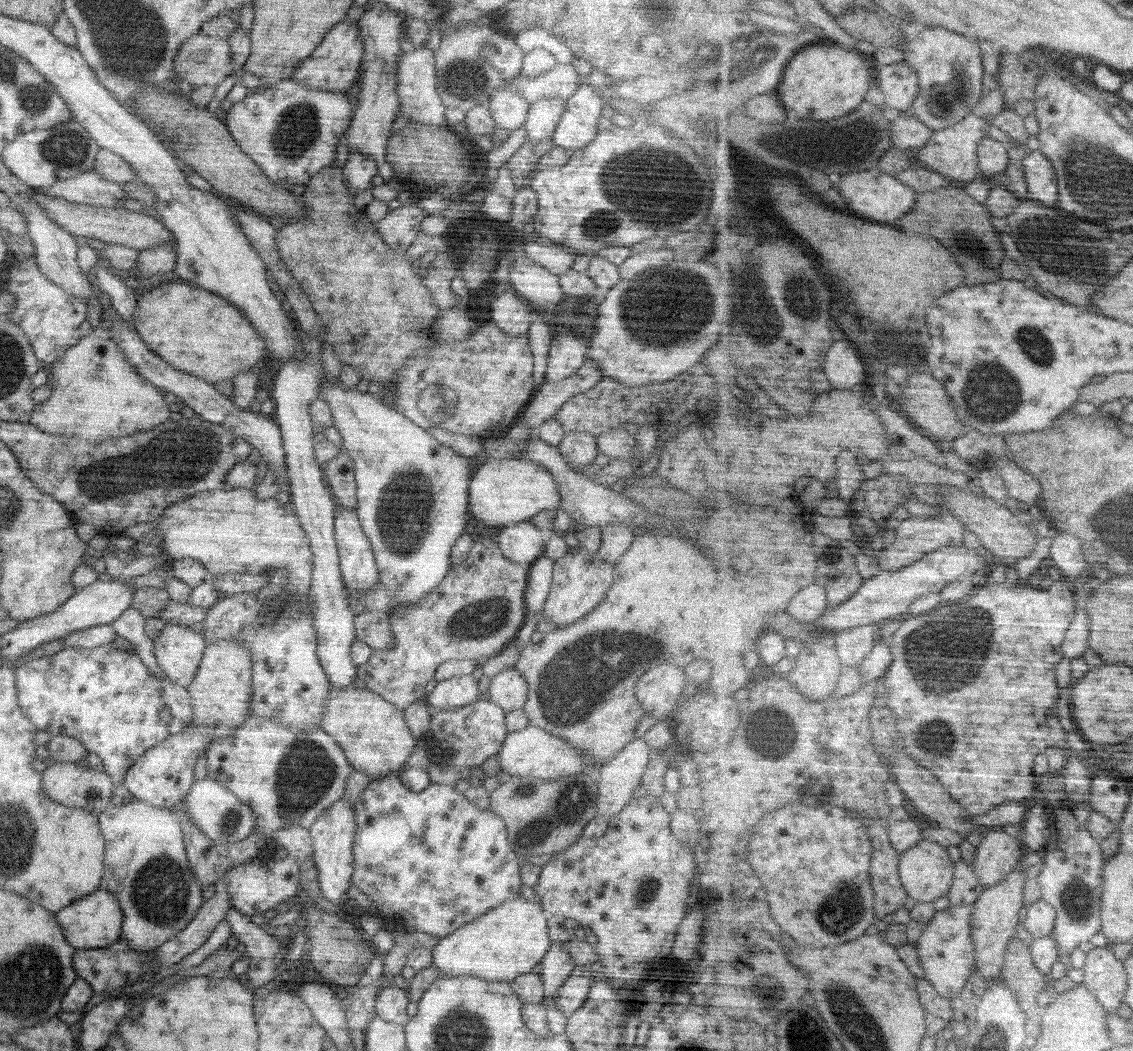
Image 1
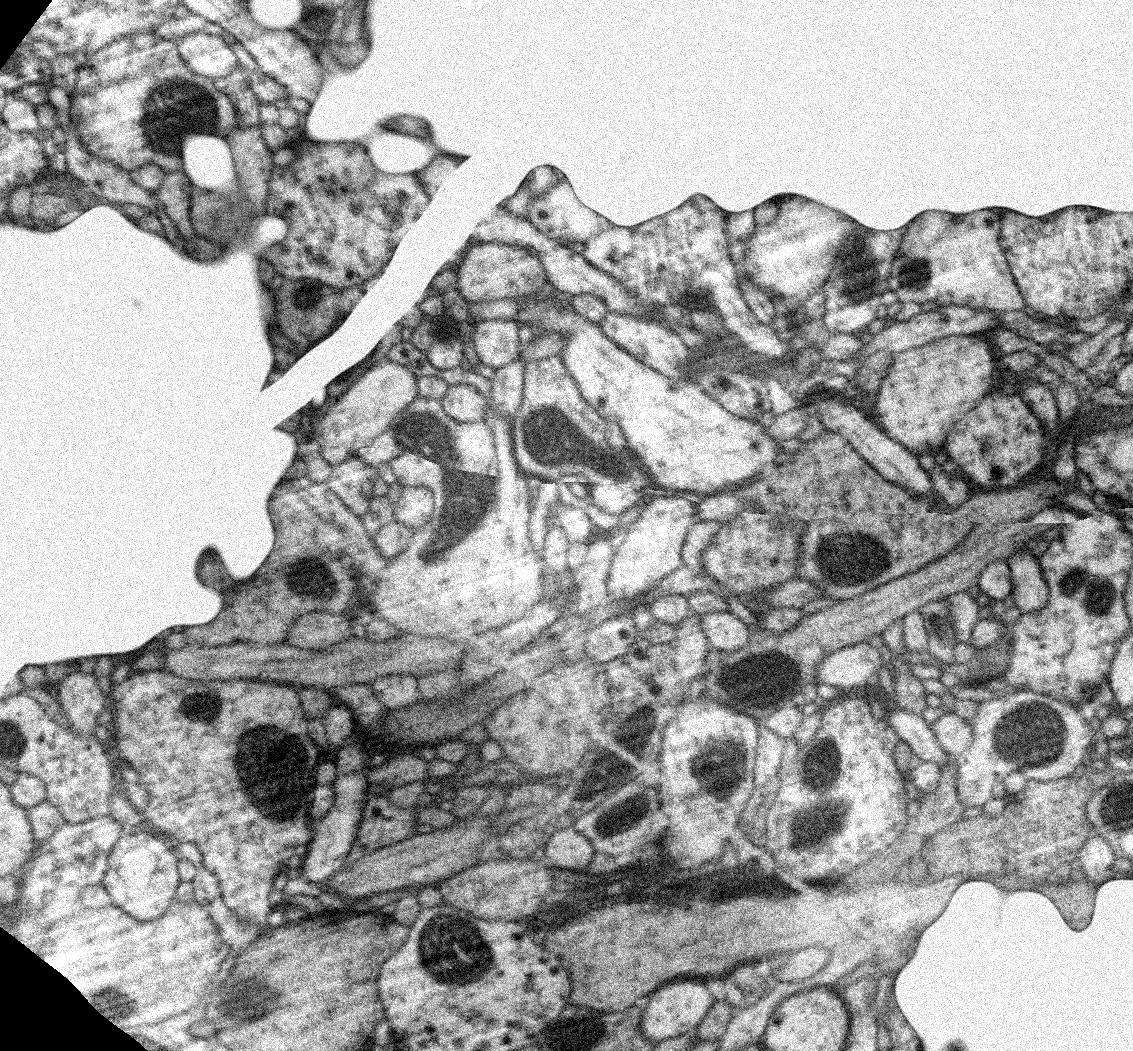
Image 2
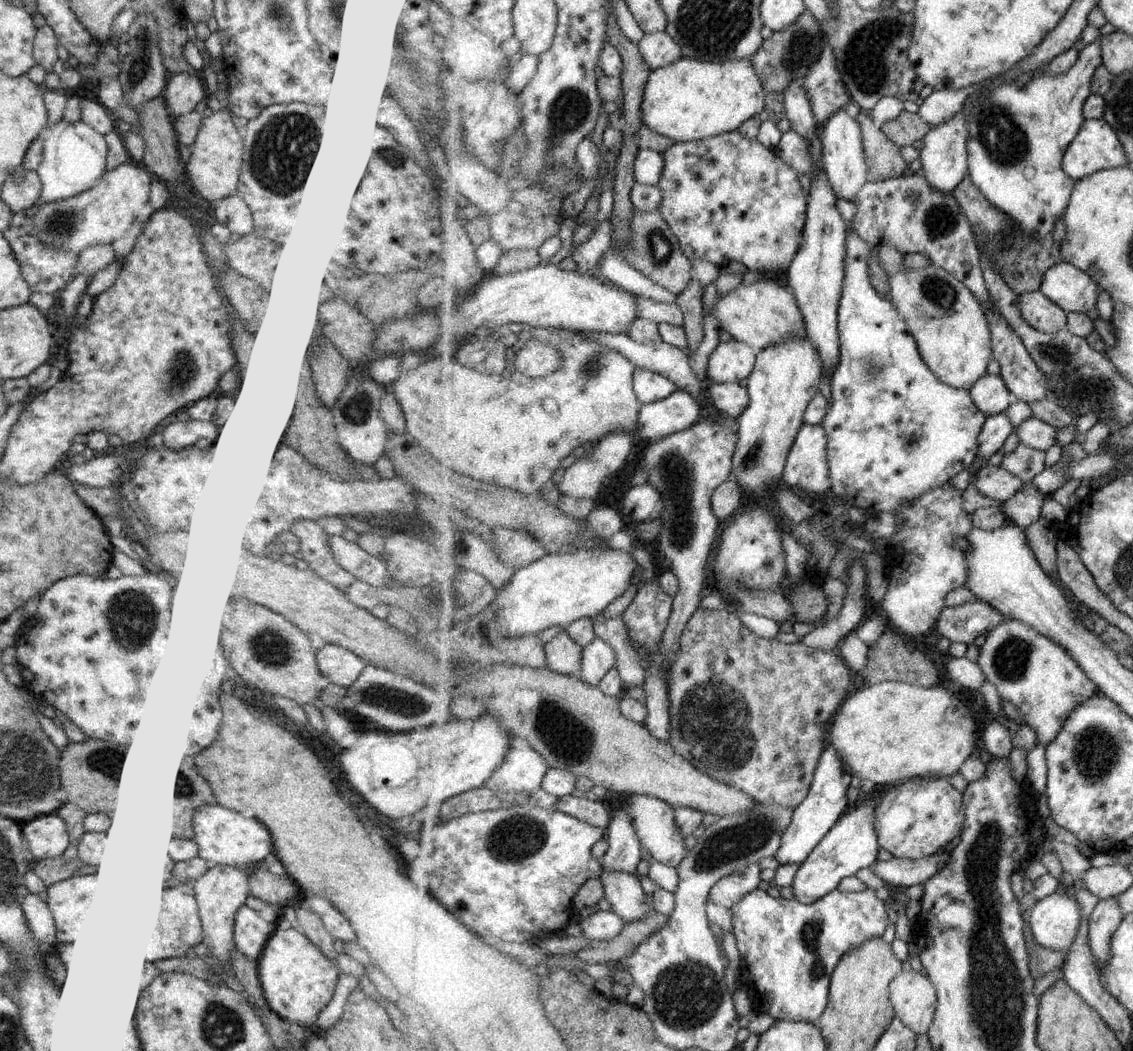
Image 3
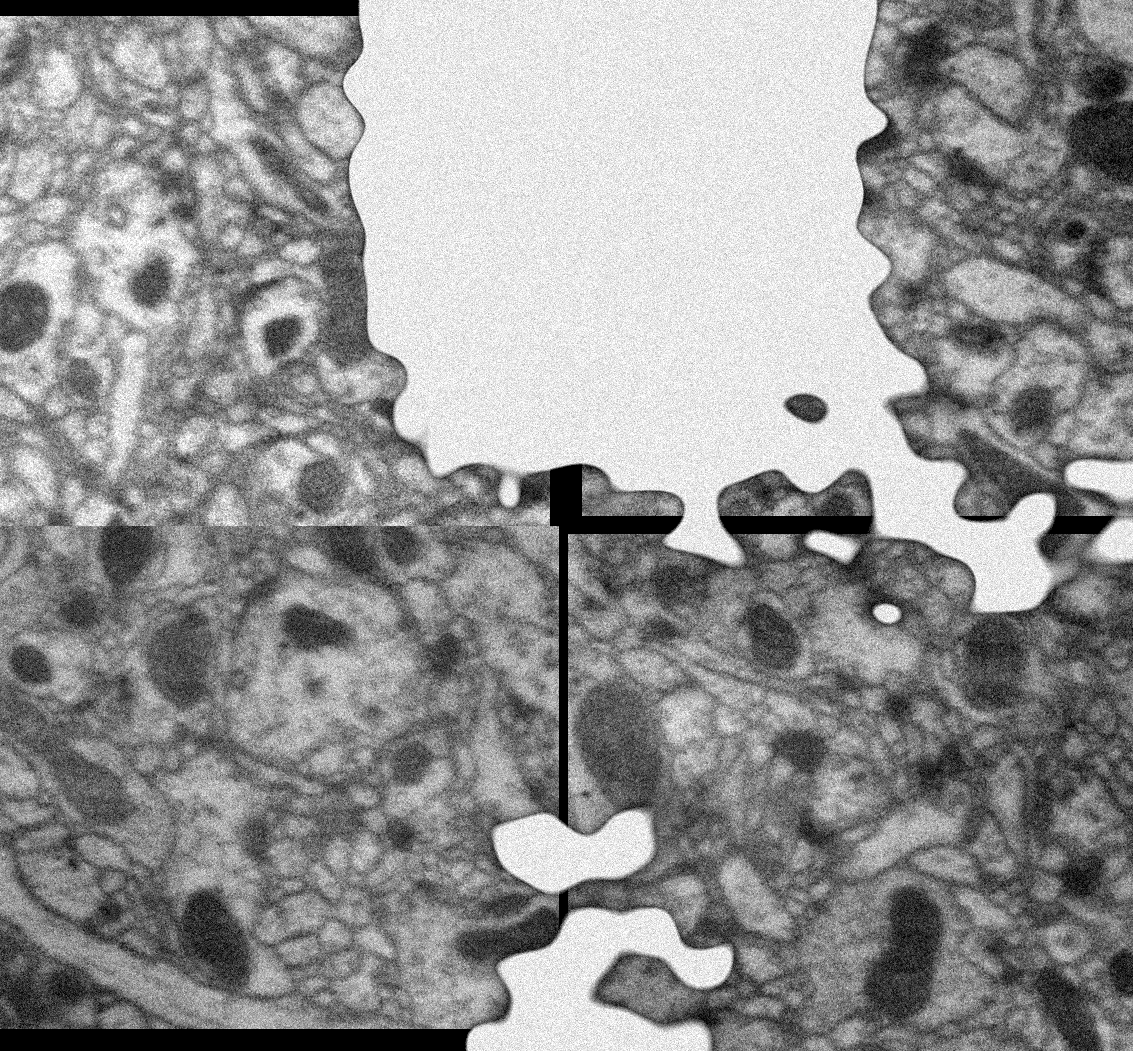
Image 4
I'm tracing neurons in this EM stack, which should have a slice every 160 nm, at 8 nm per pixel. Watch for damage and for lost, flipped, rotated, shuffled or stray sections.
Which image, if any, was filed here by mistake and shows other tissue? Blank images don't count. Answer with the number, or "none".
4

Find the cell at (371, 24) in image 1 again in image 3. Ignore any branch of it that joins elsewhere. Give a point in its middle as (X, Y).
(852, 844)

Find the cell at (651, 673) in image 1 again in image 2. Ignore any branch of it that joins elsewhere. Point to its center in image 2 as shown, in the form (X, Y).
(414, 506)

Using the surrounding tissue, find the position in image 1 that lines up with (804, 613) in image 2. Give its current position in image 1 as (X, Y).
(503, 328)

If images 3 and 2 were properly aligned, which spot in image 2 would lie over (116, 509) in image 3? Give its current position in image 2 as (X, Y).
(348, 888)

